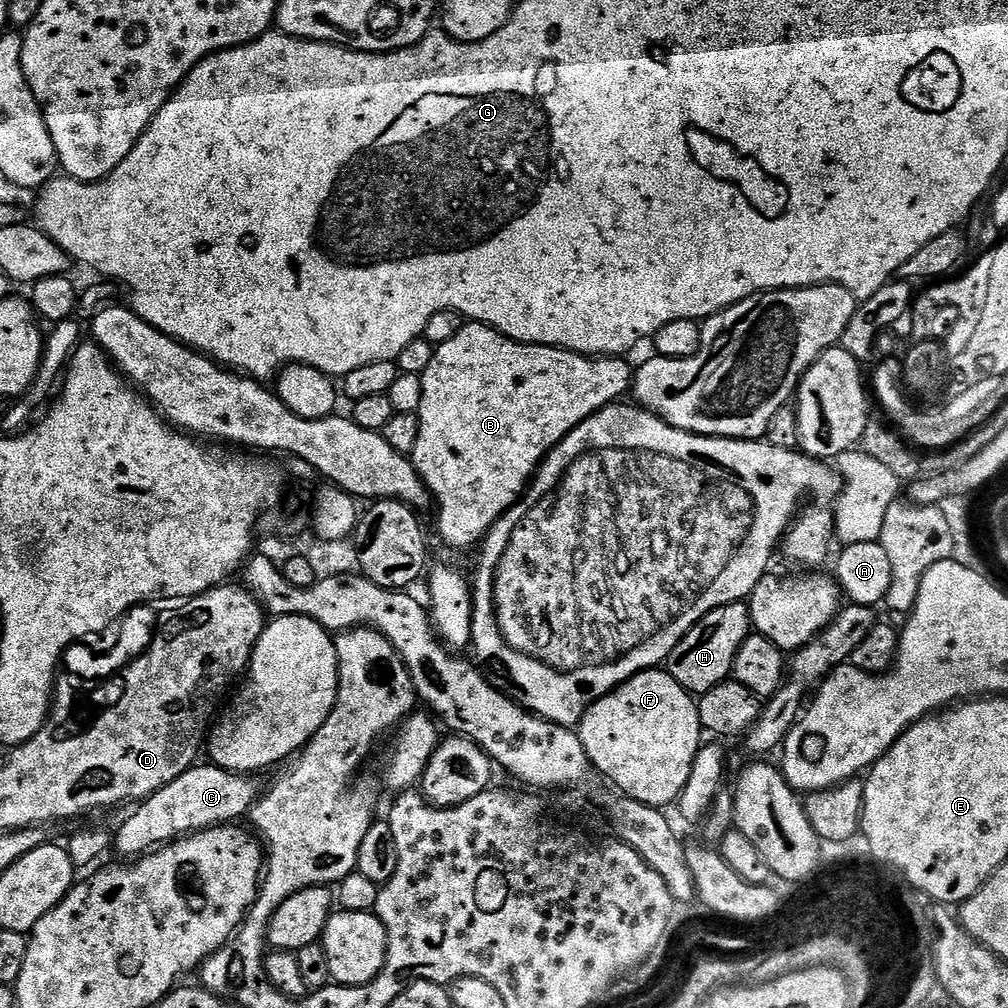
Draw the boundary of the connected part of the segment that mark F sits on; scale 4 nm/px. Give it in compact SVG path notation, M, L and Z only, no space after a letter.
M649 670L647 672L639 672L637 676L632 676L620 687L616 688L612 692L607 692L599 700L594 701L587 710L584 711L584 716L580 719L578 725L578 735L582 746L586 750L586 754L590 758L592 767L596 769L597 773L601 777L604 776L609 780L612 785L615 786L623 795L634 798L638 802L642 802L646 806L651 808L658 808L661 810L667 809L667 804L670 806L675 805L680 795L683 792L683 788L687 784L687 778L690 776L691 767L694 766L695 756L698 754L702 739L702 729L700 727L700 710L697 701L694 699L693 693L686 691L673 676L671 676L666 670Z

